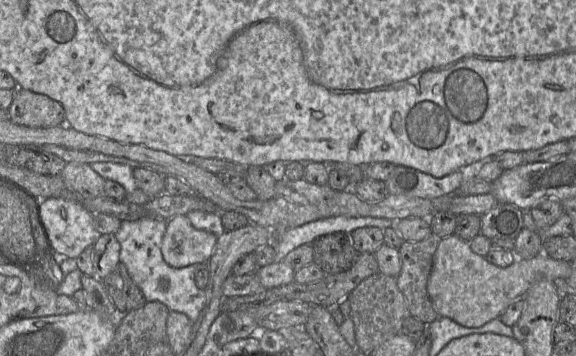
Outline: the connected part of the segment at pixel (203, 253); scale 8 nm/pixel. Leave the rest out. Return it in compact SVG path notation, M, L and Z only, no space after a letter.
M177 215L167 221L161 253L164 261L174 268L206 264L217 239L213 233L195 229L187 215Z

